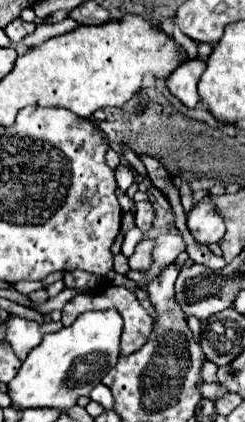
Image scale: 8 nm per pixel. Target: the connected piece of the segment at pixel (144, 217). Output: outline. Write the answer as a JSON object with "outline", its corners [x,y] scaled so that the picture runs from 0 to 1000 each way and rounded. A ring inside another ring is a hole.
{"outline":[[[563,479],[555,483],[555,536],[596,550],[620,540],[620,526],[629,526],[629,488],[612,479]]]}

